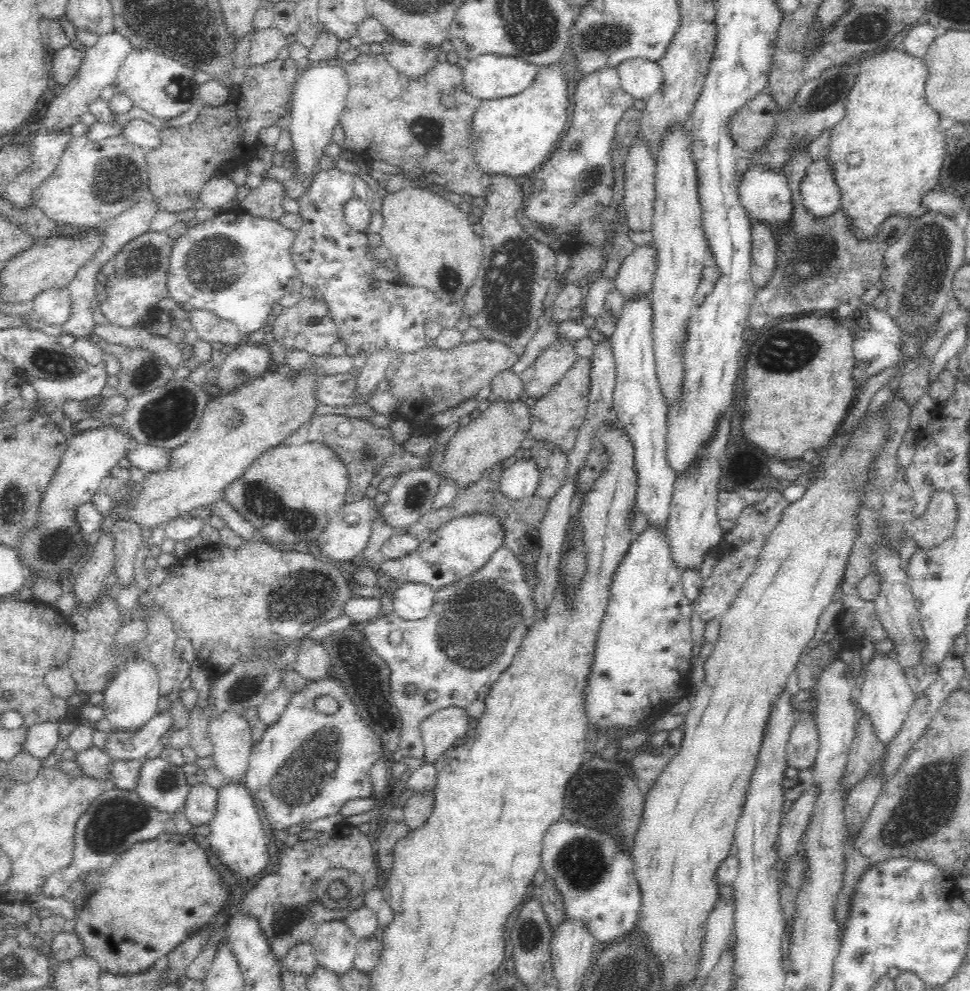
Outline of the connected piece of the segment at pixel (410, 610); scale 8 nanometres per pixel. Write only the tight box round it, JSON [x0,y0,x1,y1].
[393,583,435,620]

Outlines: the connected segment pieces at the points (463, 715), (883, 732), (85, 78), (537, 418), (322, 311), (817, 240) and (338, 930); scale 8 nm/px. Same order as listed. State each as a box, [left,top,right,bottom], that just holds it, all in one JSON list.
[[419,706,470,762],[858,652,914,744],[30,32,132,134],[529,356,591,454],[268,295,339,355],[748,150,909,334],[310,920,360,975]]

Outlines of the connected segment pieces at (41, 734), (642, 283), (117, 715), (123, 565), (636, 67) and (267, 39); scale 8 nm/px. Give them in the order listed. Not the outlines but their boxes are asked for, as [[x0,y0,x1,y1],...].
[[24,720,60,758],[615,244,657,298],[103,659,160,734],[112,518,143,588],[617,58,664,100],[247,27,286,65]]

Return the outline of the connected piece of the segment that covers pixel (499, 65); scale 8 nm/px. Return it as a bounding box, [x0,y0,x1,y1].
[463,54,539,101]

